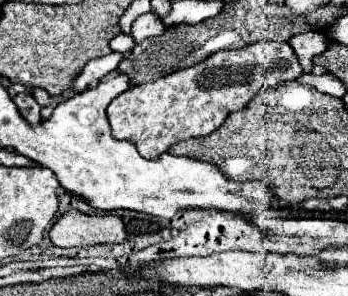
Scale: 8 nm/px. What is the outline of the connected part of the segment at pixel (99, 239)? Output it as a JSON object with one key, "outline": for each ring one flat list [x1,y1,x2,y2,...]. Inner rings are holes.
{"outline":[[69,211,57,219,49,237,57,247,89,247,97,243,123,243,127,233,121,217,117,215,83,215]]}

